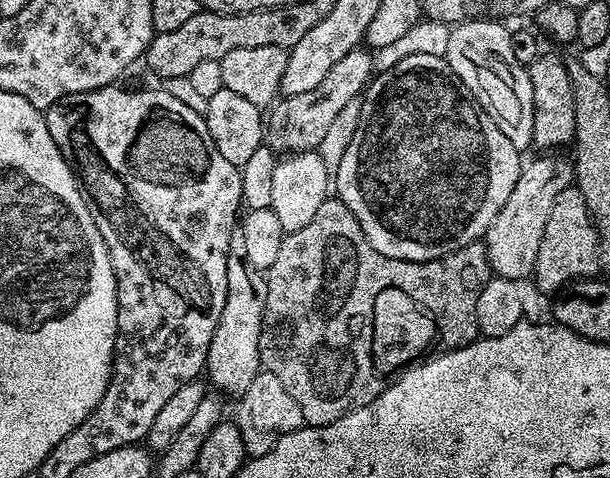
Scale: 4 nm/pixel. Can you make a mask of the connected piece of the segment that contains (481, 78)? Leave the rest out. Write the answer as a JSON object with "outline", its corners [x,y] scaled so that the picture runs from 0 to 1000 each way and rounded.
{"outline":[[[777,36],[762,40],[756,48],[741,50],[733,77],[733,111],[726,117],[739,136],[739,144],[766,178],[769,192],[779,201],[782,213],[800,232],[807,249],[815,251],[818,270],[825,270],[831,295],[844,303],[849,316],[861,320],[874,308],[874,197],[870,195],[870,161],[862,134],[844,128],[844,103],[838,94],[841,65],[808,40]]]}

